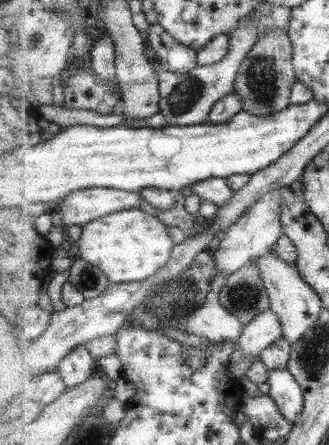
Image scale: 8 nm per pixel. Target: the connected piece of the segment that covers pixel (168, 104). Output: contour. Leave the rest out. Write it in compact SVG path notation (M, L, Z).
M255 17L247 19L230 32L230 53L222 61L215 64L196 66L193 71L176 73L163 70L159 74L161 90L161 113L166 119L167 125L191 126L208 122L212 108L222 97L228 95L228 91L234 91L235 83L242 67L243 61L249 56L250 51L258 41L260 31Z

